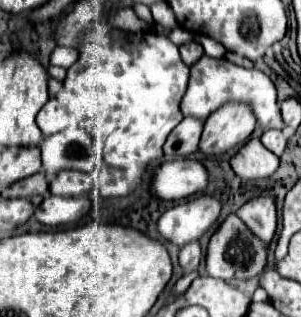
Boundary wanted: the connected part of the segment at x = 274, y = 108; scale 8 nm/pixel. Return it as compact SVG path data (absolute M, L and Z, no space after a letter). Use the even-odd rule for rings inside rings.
M197 34L195 40L202 45L205 55L190 67L190 81L180 103L180 111L186 117L198 117L204 121L212 111L216 111L216 107L224 105L226 101L248 101L254 107L256 119L264 129L284 129L280 105L276 101L276 87L270 77L258 69L244 69L226 61L224 46L207 35Z

